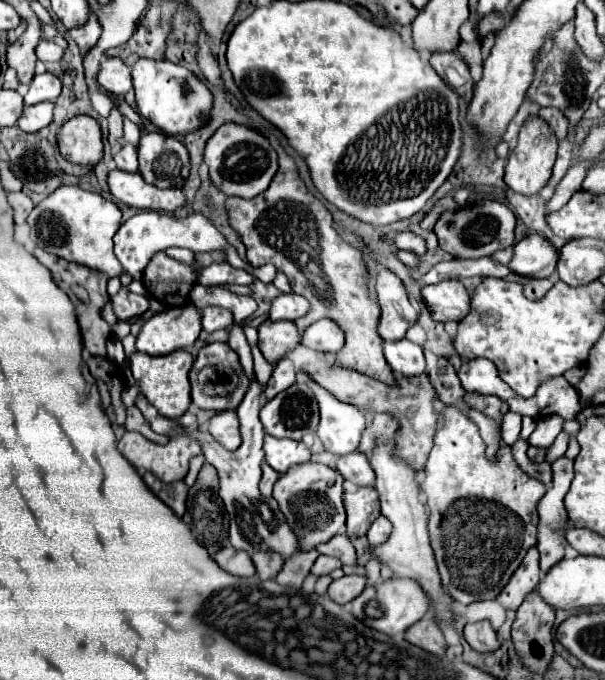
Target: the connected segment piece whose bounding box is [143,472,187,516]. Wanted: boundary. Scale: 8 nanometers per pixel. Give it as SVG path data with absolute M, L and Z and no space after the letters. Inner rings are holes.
M145 472L143 476L145 484L149 486L149 490L161 498L177 516L185 514L185 502L187 502L187 486L185 482L175 482L175 484L163 484L161 480L157 480L151 472Z

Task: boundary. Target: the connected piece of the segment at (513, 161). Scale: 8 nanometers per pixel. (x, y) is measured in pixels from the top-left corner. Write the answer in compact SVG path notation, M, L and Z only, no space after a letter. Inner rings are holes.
M531 118L521 128L519 144L507 160L507 166L505 166L507 188L521 194L521 196L537 194L551 178L551 168L555 164L555 152L557 152L557 138L555 138L553 130L549 130L549 126L541 118Z

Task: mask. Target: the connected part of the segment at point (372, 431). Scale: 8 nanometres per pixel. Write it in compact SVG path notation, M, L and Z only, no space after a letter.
M387 412L383 414L375 414L373 424L367 426L363 438L361 438L361 446L359 450L369 454L369 450L375 446L375 440L393 440L393 434L399 430L399 420Z

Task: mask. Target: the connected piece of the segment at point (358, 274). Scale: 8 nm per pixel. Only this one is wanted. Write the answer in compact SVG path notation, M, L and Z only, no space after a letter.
M275 136L271 138L271 146L279 154L279 170L271 186L251 200L227 198L225 204L231 226L241 234L241 240L247 246L247 260L253 266L273 264L287 274L293 292L309 300L311 310L295 320L301 333L323 316L331 318L345 332L347 346L337 353L337 364L369 374L381 382L395 382L393 372L381 354L381 338L377 334L379 306L369 296L361 252L335 232L331 212L307 190L293 158L283 150Z

